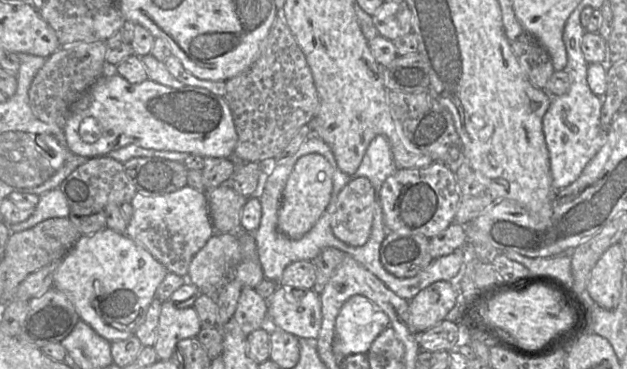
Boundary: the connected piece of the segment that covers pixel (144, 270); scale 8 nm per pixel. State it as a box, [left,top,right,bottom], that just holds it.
[53,227,168,342]

